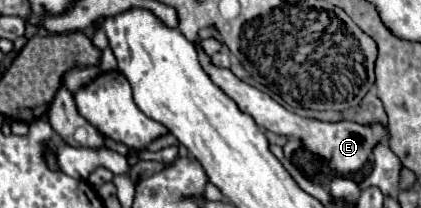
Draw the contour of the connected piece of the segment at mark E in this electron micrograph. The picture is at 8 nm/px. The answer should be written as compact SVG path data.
M199 41L194 42L194 46L198 53L199 63L203 67L203 71L211 77L211 81L225 93L229 95L237 107L251 115L253 121L267 129L267 131L273 131L277 135L285 135L285 137L295 137L295 139L301 139L305 149L309 149L311 153L317 153L321 157L325 157L329 161L329 167L341 175L347 175L347 173L353 173L357 169L363 167L363 163L371 157L371 151L375 147L375 143L379 141L385 141L389 137L387 129L383 125L359 125L359 123L353 123L353 121L339 121L339 123L323 123L323 121L317 121L317 119L305 119L305 117L299 117L297 113L291 113L287 111L285 107L281 107L277 101L273 101L267 93L243 83L241 79L237 79L229 69L221 69L221 67L215 67L209 59L209 55L205 55Z

